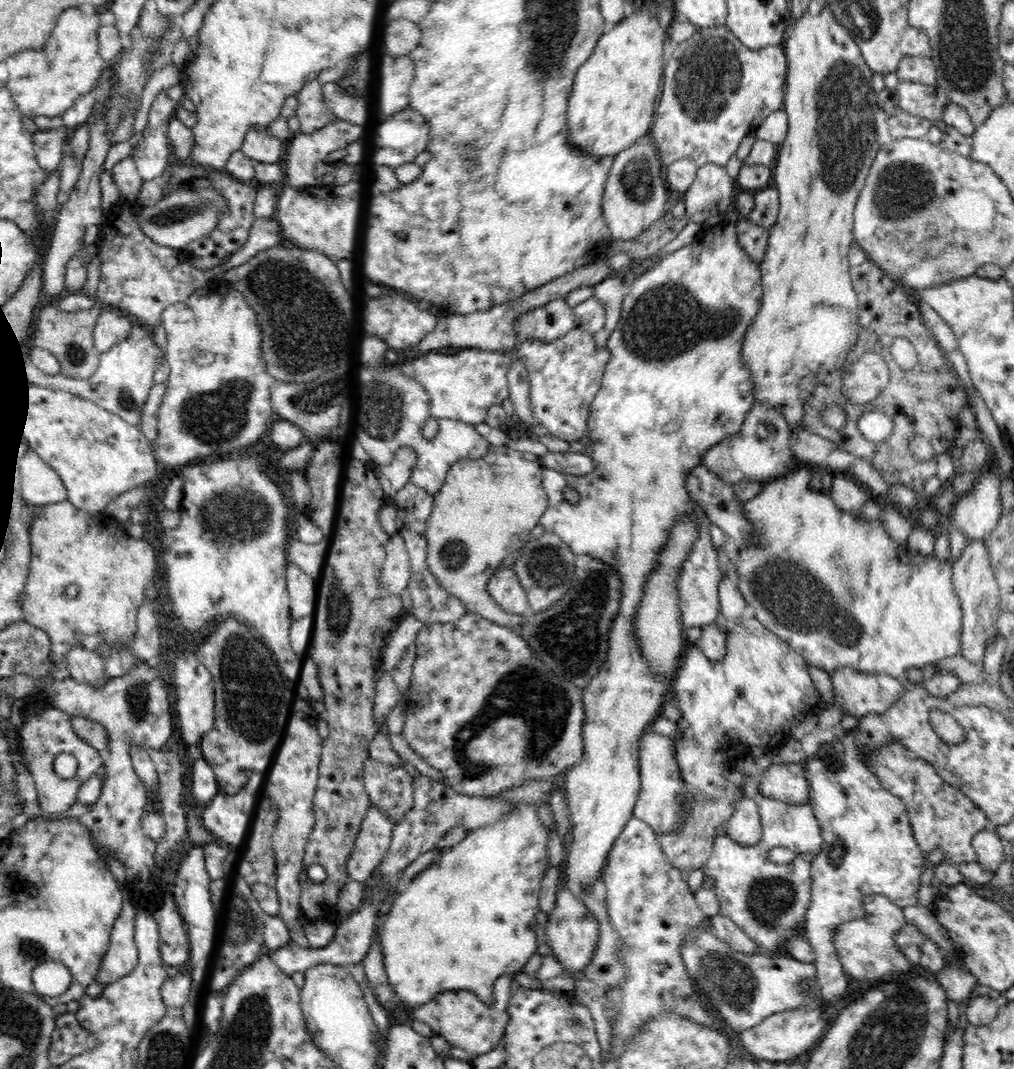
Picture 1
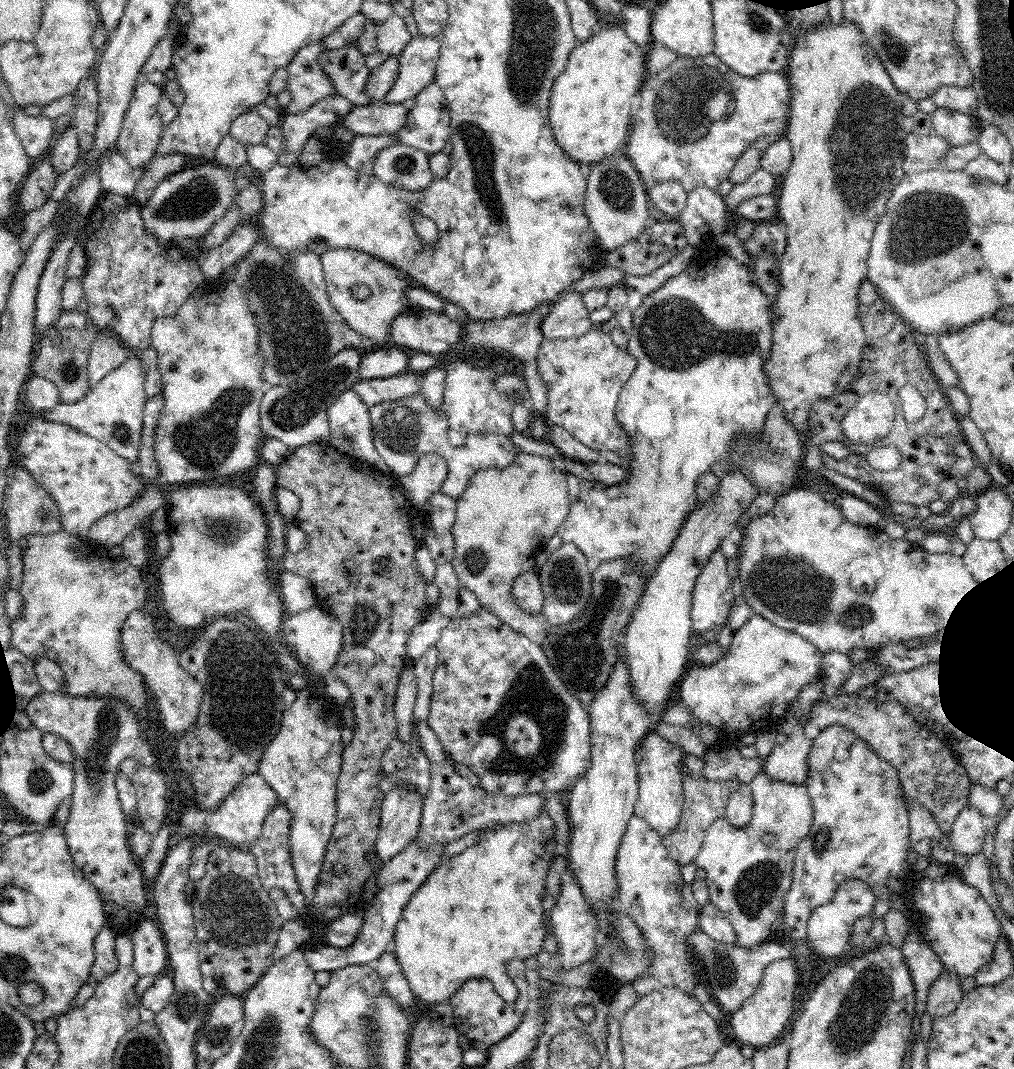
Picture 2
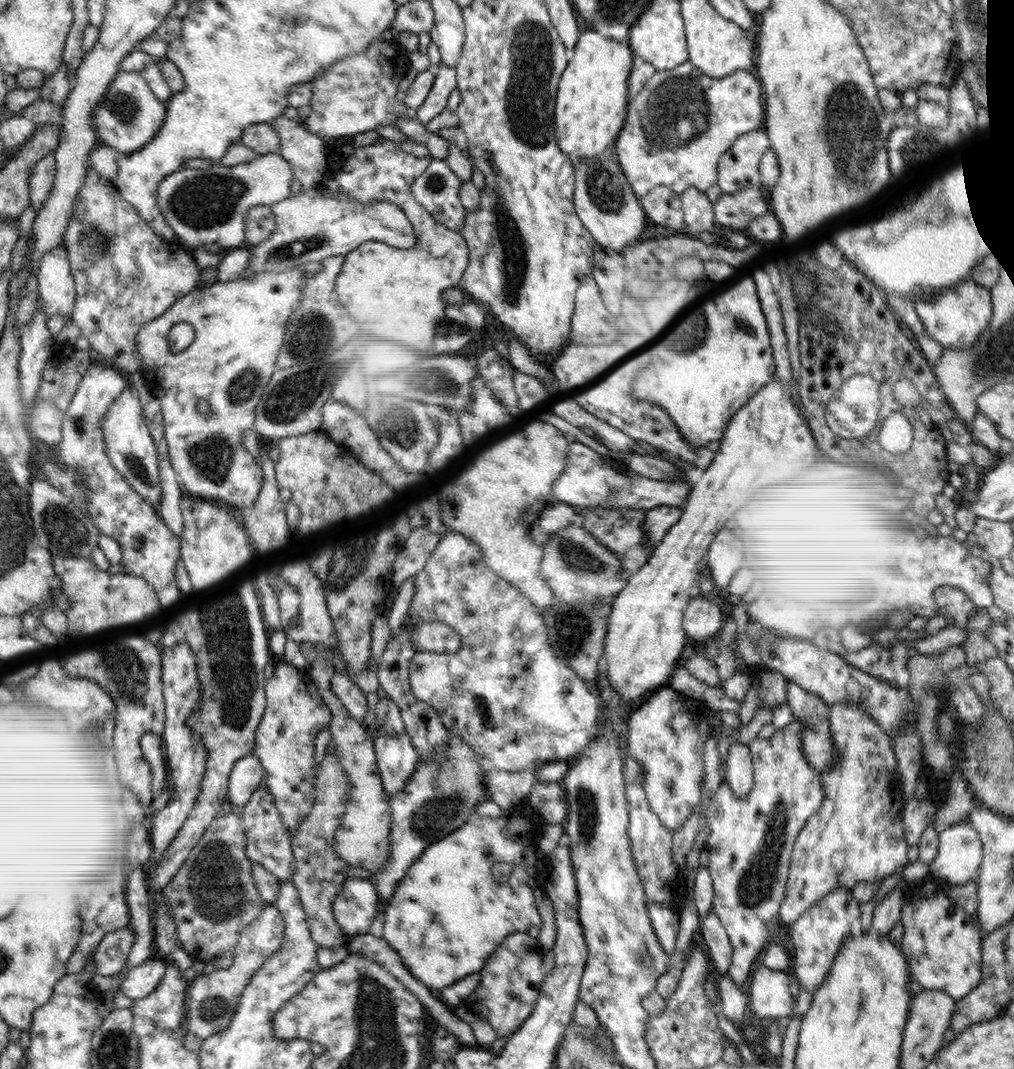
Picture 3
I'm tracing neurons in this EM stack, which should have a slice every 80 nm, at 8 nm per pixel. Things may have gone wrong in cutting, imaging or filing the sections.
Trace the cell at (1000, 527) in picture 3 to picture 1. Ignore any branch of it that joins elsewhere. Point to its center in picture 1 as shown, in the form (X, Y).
(978, 596)

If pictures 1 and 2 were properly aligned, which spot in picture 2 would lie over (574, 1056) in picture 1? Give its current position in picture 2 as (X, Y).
(584, 1043)

